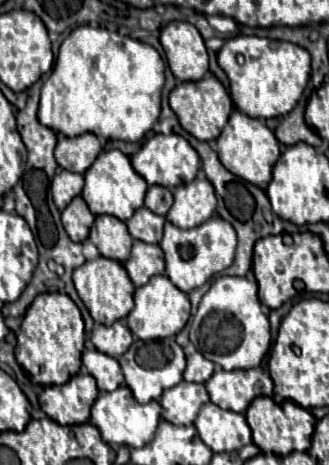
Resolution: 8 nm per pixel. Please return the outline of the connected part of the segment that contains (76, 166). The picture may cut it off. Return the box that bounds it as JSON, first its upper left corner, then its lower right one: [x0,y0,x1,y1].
[56,133,102,175]

